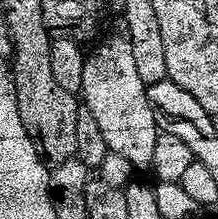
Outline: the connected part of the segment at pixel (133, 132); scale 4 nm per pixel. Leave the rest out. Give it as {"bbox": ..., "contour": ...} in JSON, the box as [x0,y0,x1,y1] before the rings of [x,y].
{"bbox":[81,35,160,169],"contour":[[[125,35],[104,42],[87,54],[81,96],[84,105],[96,119],[109,150],[123,154],[136,169],[150,167],[153,146],[160,134],[155,125],[155,115],[147,99],[147,84],[140,80],[136,61],[133,60],[132,43]]]}

